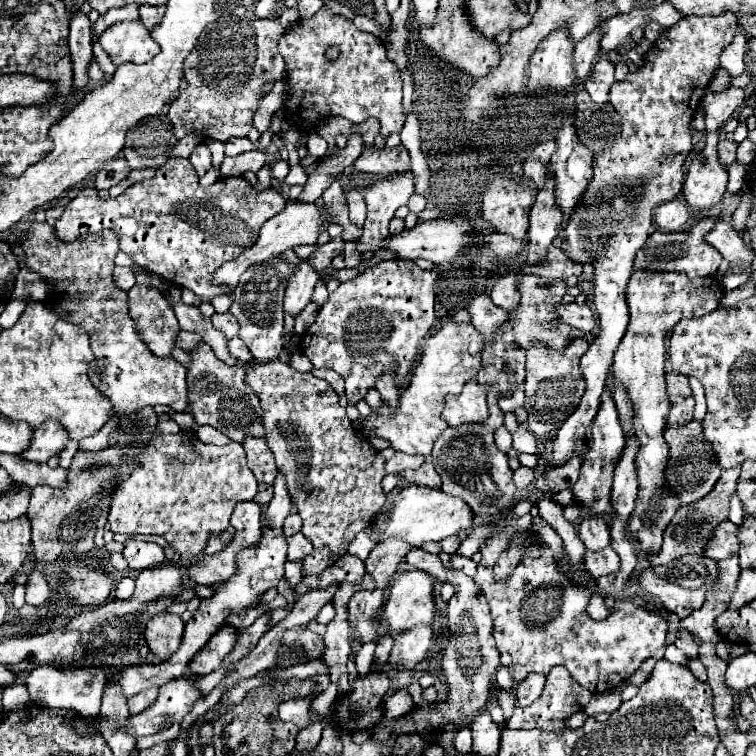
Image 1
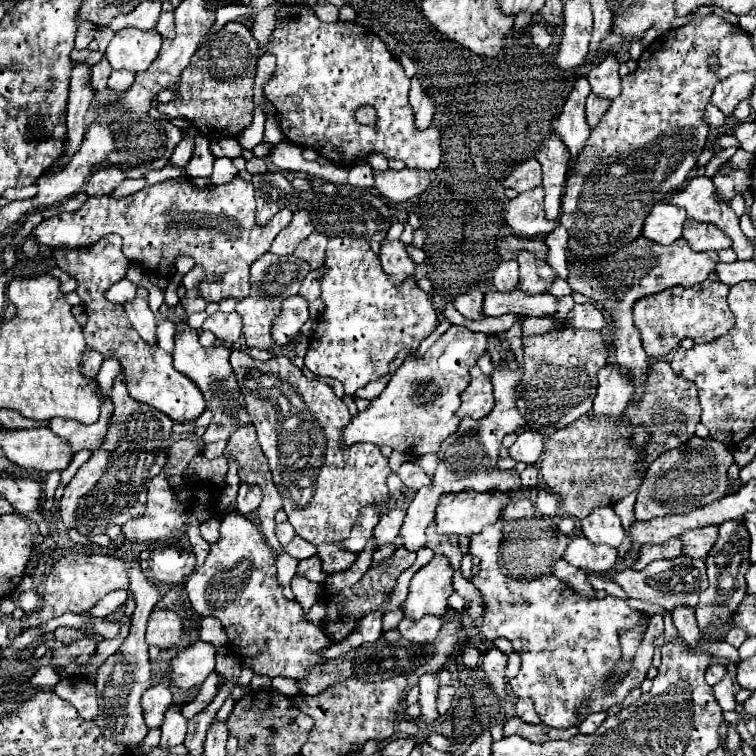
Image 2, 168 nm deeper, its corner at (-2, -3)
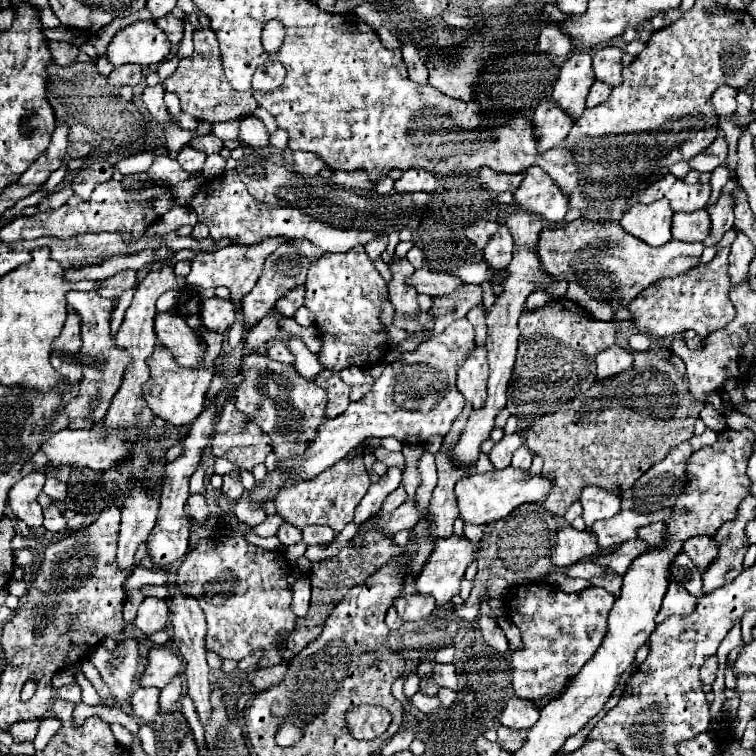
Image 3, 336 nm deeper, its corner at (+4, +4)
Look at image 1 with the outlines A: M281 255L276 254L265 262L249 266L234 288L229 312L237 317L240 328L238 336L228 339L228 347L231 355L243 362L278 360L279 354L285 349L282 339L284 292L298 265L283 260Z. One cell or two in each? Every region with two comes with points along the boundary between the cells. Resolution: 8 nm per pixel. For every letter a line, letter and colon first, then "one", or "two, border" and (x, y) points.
A: two, border (238, 335), (251, 352), (254, 360)

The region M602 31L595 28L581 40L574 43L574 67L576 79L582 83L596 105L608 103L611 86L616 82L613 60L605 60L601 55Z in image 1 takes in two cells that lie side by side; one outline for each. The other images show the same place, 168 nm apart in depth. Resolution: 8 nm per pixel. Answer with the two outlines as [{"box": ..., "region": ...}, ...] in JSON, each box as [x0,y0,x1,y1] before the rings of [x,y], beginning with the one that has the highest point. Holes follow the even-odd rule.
[{"box":[574,28,602,83],"region":[[[595,28],[592,32],[589,32],[586,36],[583,36],[581,40],[574,43],[574,67],[576,73],[576,79],[583,83],[589,74],[592,72],[593,66],[596,64],[596,60],[601,56],[600,43],[601,43],[602,31]]]},{"box":[582,56,616,105],"region":[[[604,56],[598,57],[592,72],[582,83],[582,88],[589,93],[591,101],[596,103],[596,105],[608,103],[611,86],[616,82],[614,77],[615,62],[613,60],[611,62],[605,60]]]}]

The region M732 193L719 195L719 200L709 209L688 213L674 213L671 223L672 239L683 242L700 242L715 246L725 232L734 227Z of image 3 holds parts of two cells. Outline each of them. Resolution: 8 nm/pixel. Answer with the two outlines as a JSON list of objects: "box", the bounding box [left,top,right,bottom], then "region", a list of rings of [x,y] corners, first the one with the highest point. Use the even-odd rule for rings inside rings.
[{"box":[702,193,733,246],"region":[[[726,193],[726,195],[719,195],[719,200],[707,209],[711,220],[711,229],[708,238],[702,242],[704,246],[715,246],[721,242],[725,232],[733,229],[733,203],[732,193]]]},{"box":[671,209,711,242],"region":[[[707,209],[688,213],[674,213],[671,223],[672,239],[683,242],[704,242],[711,229]]]}]

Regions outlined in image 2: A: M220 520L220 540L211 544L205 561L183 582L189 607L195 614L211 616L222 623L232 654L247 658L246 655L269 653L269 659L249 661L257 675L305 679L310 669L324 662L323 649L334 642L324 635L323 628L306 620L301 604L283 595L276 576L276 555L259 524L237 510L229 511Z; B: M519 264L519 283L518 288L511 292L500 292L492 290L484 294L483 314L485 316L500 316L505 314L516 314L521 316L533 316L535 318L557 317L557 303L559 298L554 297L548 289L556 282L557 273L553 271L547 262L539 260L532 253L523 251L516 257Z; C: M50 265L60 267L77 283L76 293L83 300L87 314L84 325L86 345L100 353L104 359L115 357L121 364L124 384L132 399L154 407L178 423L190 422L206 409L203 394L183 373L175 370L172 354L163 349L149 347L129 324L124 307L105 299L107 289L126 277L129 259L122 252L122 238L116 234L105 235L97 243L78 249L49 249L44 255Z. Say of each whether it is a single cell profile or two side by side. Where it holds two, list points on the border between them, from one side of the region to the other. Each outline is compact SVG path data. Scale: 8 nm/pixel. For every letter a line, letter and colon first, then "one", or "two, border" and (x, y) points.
A: one
B: two, border (517, 288), (527, 294), (548, 292)
C: one

